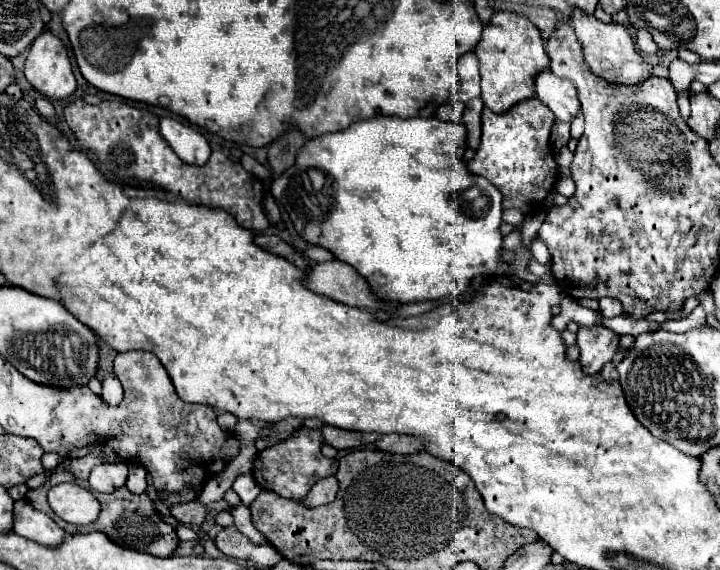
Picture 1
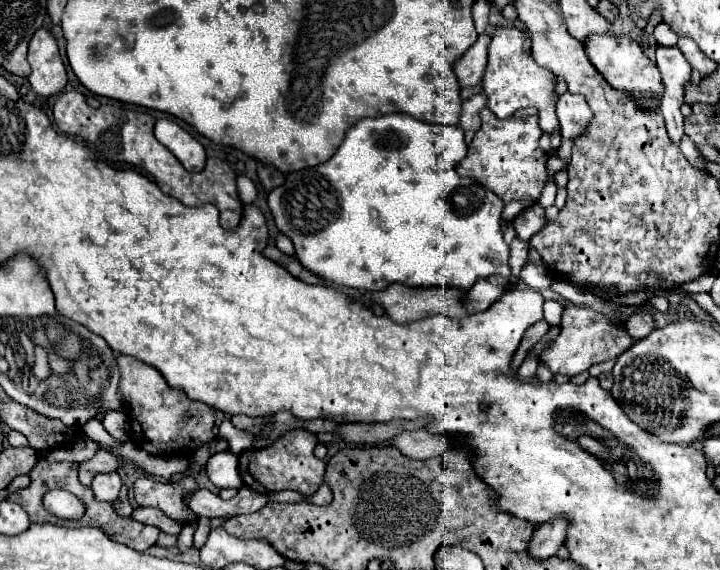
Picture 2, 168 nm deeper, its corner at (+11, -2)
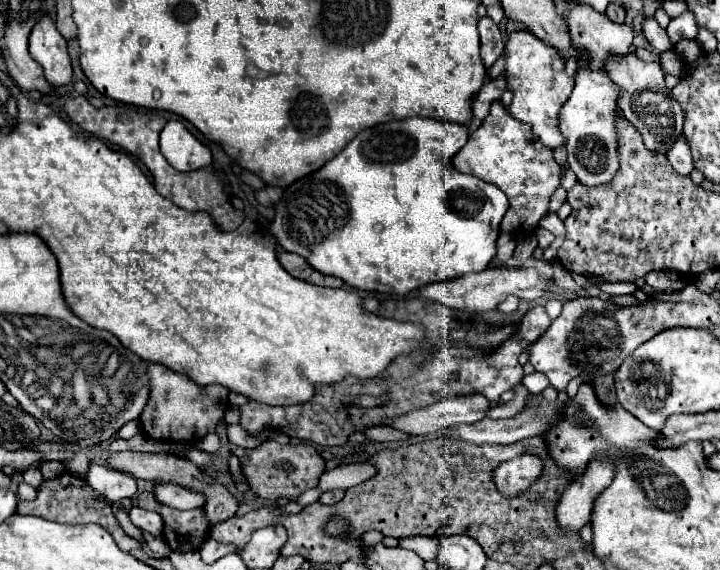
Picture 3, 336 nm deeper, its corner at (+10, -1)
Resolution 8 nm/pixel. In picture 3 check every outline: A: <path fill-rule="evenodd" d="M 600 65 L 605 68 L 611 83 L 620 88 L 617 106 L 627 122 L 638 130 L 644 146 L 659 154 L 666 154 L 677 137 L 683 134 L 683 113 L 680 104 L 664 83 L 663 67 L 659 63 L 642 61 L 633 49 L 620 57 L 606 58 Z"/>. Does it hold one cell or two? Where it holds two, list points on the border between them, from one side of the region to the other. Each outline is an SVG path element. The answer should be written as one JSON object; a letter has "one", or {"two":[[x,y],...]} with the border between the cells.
{"A":"one"}

